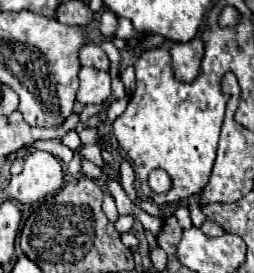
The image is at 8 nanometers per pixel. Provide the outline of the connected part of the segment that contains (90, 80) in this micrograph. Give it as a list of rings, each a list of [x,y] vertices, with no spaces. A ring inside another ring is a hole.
[[[80,68],[78,72],[80,90],[76,100],[80,104],[102,104],[112,94],[110,90],[110,74],[96,68]]]

